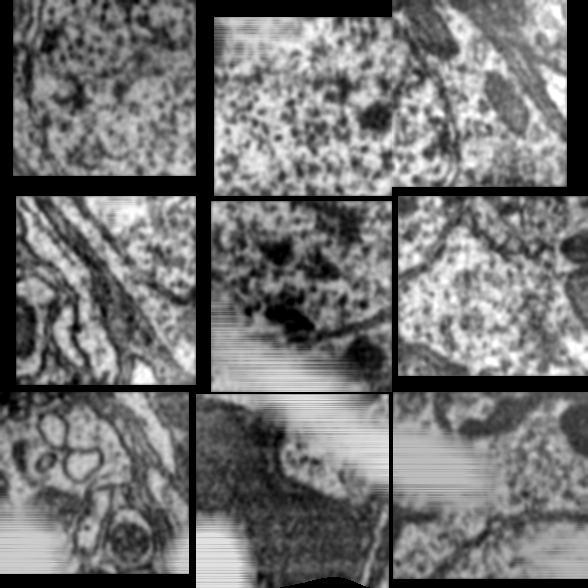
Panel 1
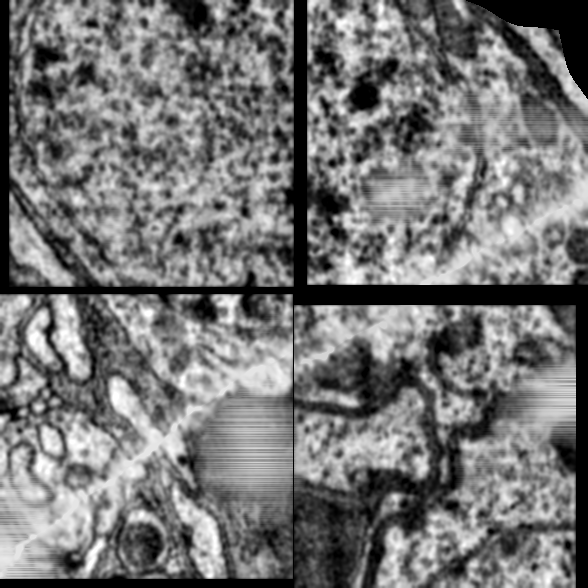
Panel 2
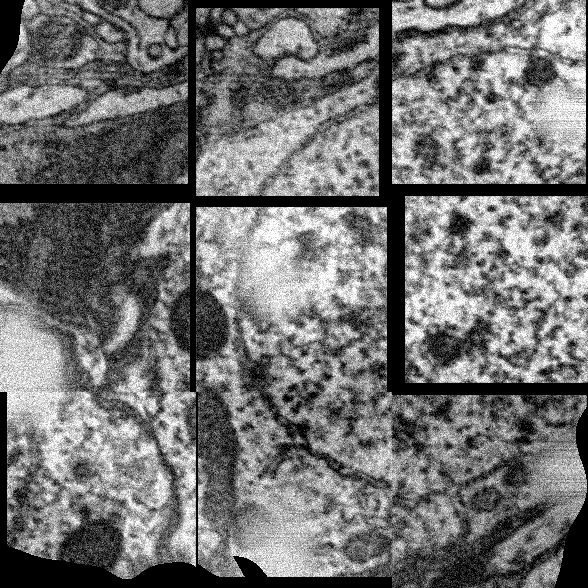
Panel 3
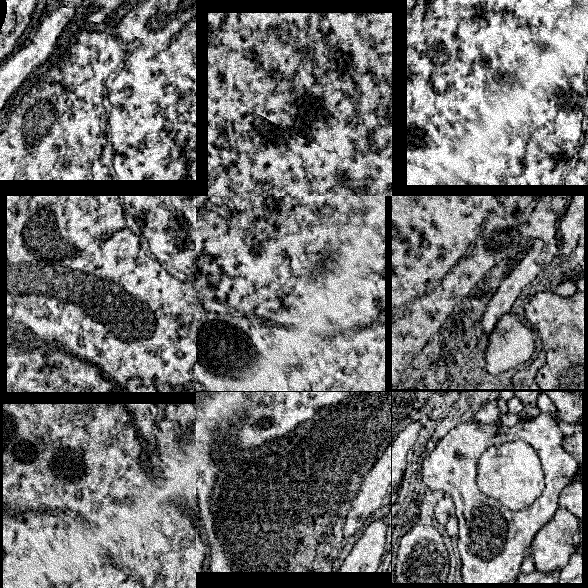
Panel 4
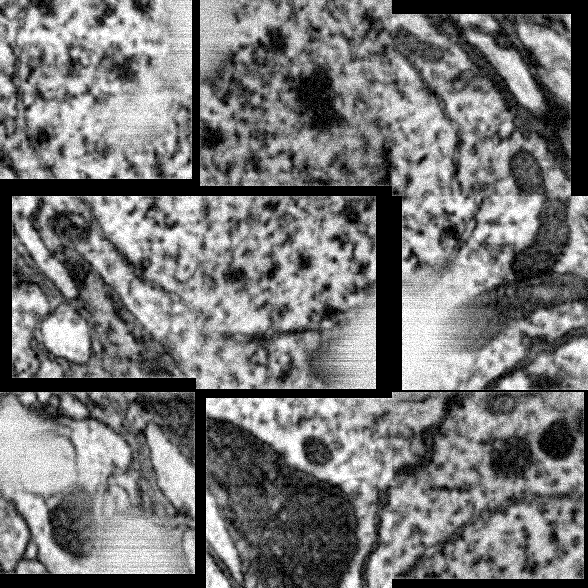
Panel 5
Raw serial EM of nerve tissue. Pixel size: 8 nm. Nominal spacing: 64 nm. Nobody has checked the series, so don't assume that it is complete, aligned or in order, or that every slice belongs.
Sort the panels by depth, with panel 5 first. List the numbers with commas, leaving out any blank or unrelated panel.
5, 4, 3, 2, 1

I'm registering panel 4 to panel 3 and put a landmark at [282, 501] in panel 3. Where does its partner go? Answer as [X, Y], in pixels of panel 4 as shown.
[67, 221]

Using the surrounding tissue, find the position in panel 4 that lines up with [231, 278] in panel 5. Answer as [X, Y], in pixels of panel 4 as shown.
[328, 269]

